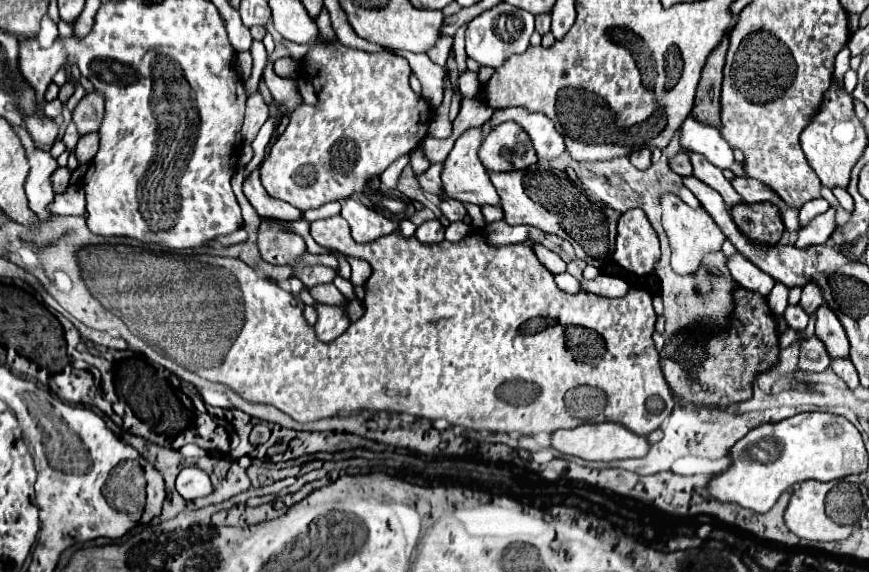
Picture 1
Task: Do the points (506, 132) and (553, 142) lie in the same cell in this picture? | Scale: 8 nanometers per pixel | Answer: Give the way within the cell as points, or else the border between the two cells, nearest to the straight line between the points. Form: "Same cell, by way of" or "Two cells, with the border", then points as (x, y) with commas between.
Two cells, with the border (492, 128), (501, 125), (501, 123), (506, 123), (508, 120), (517, 123), (530, 137), (530, 142), (533, 144), (539, 161)

